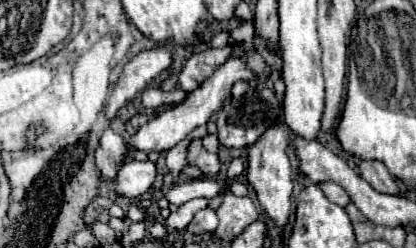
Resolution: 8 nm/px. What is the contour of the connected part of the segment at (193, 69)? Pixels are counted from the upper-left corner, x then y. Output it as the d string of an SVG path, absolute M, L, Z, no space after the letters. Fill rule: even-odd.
M233 45L193 53L179 73L179 87L187 93L197 89L207 77L211 77L215 73L217 67L221 67L229 57L233 57L233 53L235 53Z

